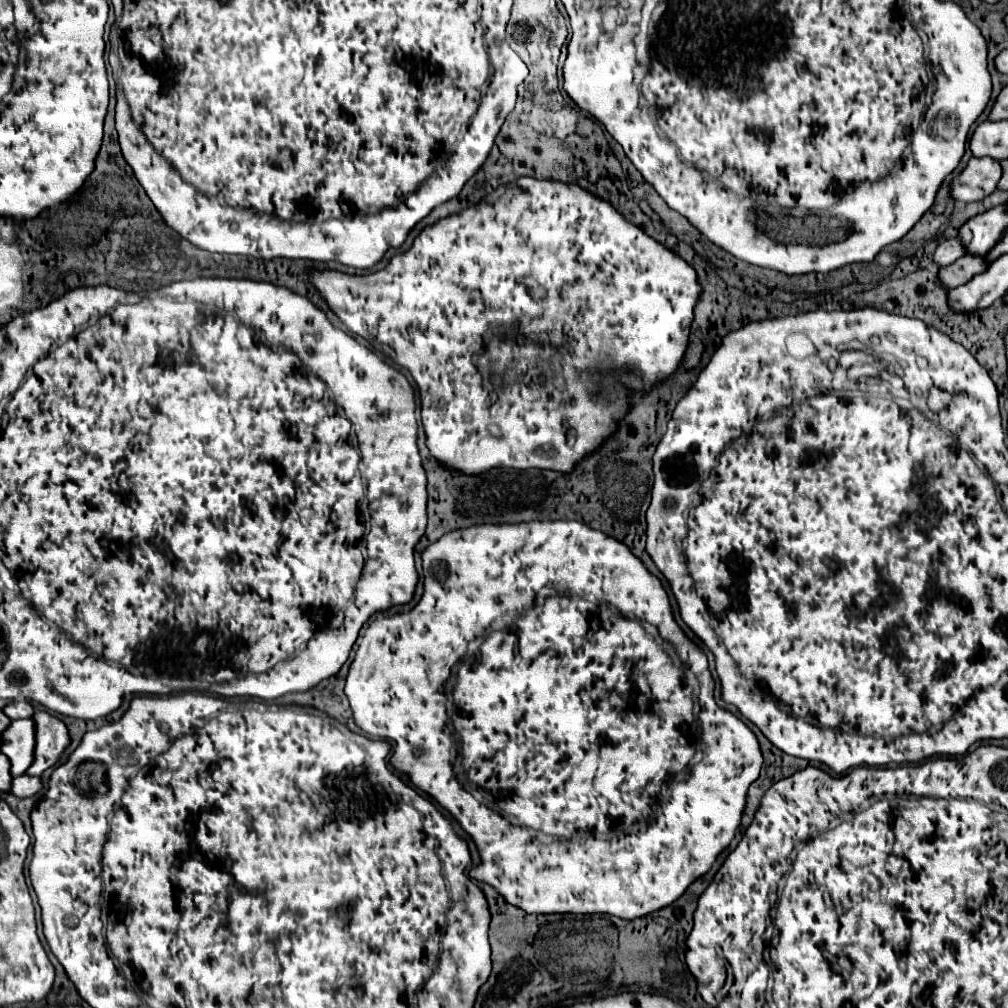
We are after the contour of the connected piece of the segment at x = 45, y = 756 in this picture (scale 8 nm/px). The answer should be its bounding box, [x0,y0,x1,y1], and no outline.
[28,710,70,776]

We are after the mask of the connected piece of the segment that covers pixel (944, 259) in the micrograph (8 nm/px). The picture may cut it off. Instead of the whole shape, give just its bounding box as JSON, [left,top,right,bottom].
[934,238,966,266]

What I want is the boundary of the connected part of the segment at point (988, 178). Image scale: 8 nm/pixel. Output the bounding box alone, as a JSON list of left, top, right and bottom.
[952,158,1002,202]

